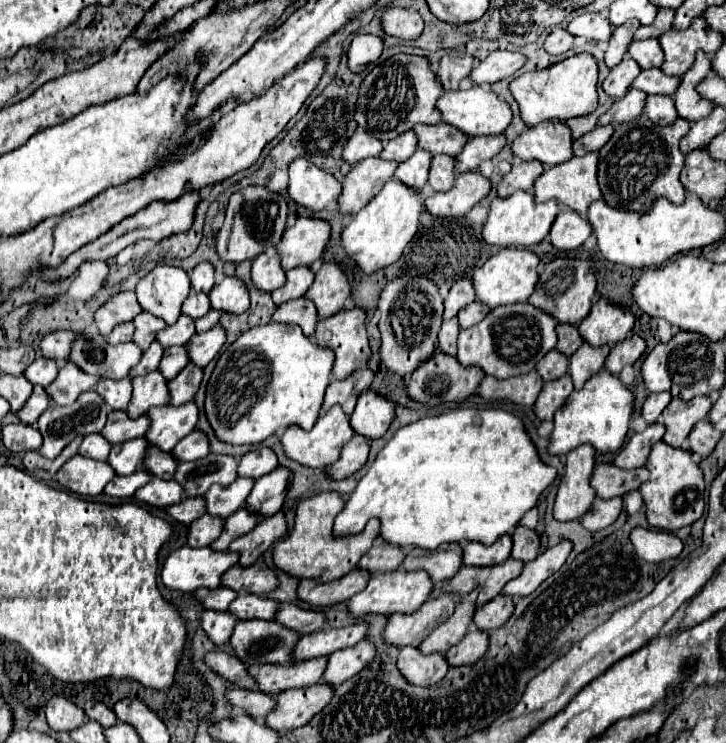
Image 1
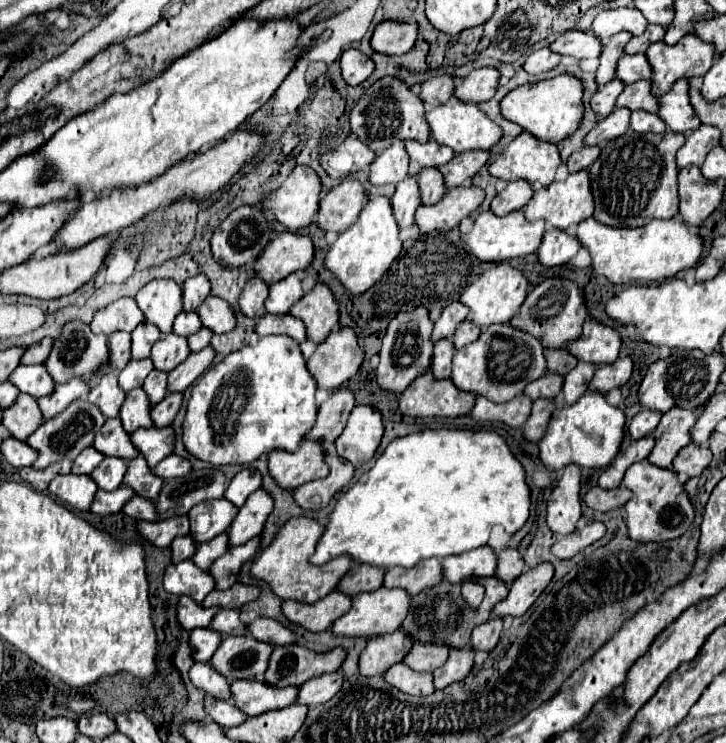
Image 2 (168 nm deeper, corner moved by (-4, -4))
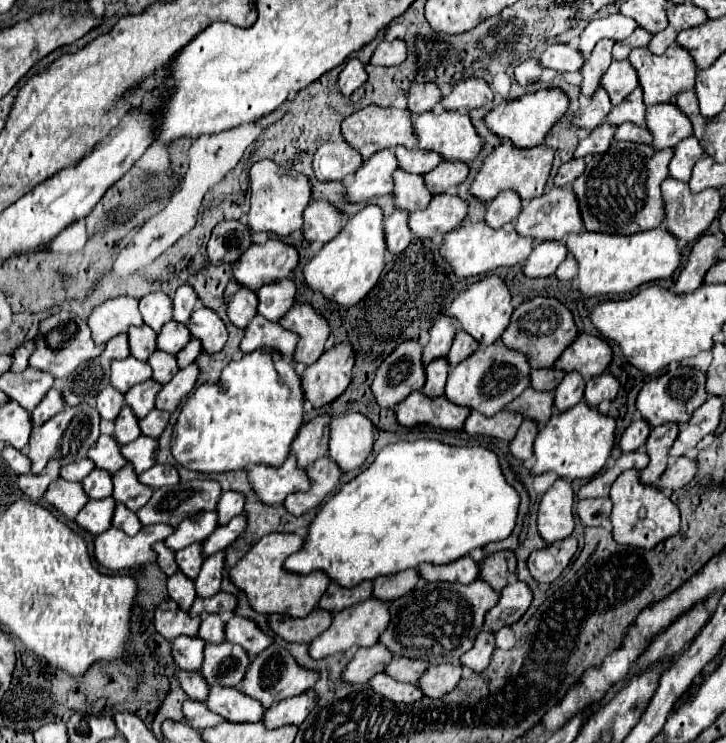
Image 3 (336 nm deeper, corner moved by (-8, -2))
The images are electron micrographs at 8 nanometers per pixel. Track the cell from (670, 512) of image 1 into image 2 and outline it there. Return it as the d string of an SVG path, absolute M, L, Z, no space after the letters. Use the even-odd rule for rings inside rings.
M641 460L627 470L621 484L633 490L633 498L625 504L629 538L637 542L667 542L683 536L691 526L695 518L695 506L675 470L659 468L653 466L649 460Z

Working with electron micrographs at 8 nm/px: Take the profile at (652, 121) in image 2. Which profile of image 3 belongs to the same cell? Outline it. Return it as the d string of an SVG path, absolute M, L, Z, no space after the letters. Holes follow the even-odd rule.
M619 124L615 130L615 140L625 140L625 142L637 142L637 144L651 144L649 132L645 128L637 128L635 124Z

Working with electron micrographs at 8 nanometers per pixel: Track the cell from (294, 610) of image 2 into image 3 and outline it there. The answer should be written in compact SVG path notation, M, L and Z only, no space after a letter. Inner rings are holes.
M317 608L301 620L289 620L287 616L267 616L269 628L281 636L285 642L309 644L317 638L325 628L329 628L329 620L333 618L331 612L317 612Z

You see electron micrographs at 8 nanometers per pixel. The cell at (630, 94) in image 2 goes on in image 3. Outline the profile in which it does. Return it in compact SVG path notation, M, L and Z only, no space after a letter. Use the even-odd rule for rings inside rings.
M641 88L633 90L617 108L611 108L605 122L611 126L619 126L621 122L633 122L635 126L645 126L645 104L641 100Z

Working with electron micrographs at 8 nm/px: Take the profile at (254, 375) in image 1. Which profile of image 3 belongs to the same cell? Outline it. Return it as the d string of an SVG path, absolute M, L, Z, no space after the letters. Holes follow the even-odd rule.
M263 348L251 354L241 356L235 362L229 362L219 380L213 384L199 386L181 408L181 414L173 426L171 436L171 454L177 464L187 470L219 474L243 470L249 464L281 466L289 456L289 444L299 432L303 422L303 390L301 378L293 370L291 360L283 360L275 352L265 352Z

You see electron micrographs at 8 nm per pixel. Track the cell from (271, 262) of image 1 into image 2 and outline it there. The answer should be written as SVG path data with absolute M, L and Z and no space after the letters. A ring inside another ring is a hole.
M253 276L239 296L241 312L249 318L263 314L263 308L265 308L263 302L267 300L267 296L269 296L269 284L263 282L259 276Z

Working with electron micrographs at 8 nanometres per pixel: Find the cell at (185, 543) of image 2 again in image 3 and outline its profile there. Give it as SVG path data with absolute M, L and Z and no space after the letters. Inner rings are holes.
M163 542L153 544L153 550L157 552L157 566L159 566L159 570L163 574L167 574L167 576L173 576L177 572L177 564L173 560L175 552L169 552L169 548L165 548Z

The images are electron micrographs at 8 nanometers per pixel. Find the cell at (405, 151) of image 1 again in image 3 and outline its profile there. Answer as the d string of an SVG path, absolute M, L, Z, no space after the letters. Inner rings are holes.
M391 150L375 152L367 162L363 162L349 186L345 184L347 202L367 202L377 196L391 194L391 174L397 170L397 160L393 160Z

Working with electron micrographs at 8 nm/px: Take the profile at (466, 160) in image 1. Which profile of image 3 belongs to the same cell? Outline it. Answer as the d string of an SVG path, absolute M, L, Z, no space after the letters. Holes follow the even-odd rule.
M441 162L437 168L427 172L423 178L431 194L443 194L443 192L453 192L467 178L467 174L469 174L467 164Z

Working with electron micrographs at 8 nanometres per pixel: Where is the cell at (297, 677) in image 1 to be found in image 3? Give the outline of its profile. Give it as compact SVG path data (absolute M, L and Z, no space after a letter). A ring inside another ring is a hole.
M221 686L209 688L207 708L225 718L227 722L259 722L265 712L261 704L257 704L257 700L241 696L237 688L221 688Z

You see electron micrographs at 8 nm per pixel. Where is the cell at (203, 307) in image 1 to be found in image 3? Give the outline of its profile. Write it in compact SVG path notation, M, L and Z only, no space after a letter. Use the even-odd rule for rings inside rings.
M167 322L157 334L157 350L167 354L177 354L189 342L189 332L185 332L185 324Z

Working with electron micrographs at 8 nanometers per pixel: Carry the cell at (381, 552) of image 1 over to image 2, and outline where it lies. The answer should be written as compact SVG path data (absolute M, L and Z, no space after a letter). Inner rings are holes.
M355 562L351 570L341 578L339 590L349 596L355 596L359 592L371 592L383 586L383 578L385 578L385 568Z

